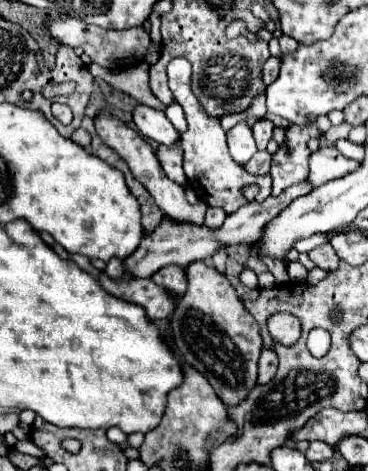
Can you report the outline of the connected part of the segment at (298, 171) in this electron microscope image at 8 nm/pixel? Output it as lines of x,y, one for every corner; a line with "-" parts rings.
315,122
309,126
291,126
287,130
287,146
279,148
273,154
271,162
271,176
273,176
273,196
279,196
291,184
299,184
307,180
309,174
309,138
319,138
321,132
317,130

